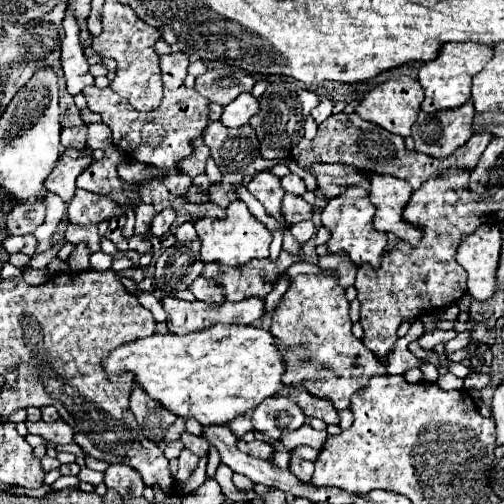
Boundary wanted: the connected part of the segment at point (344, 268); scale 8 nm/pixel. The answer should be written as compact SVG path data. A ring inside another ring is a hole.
M337 254L337 256L321 256L319 258L319 266L333 270L337 276L337 284L343 288L353 286L355 282L355 274L357 274L357 266L345 256L345 254Z

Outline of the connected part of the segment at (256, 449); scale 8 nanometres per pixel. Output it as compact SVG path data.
M239 440L237 446L239 446L241 452L245 452L245 454L249 454L249 456L263 458L263 460L271 460L271 454L275 452L271 444L261 442L261 440L253 440L253 442L243 442L243 440Z

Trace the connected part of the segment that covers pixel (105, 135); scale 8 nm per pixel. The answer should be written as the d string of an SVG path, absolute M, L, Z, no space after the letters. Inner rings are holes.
M103 122L89 124L89 128L87 128L87 146L89 148L101 148L101 150L105 150L109 144L111 144L109 128Z

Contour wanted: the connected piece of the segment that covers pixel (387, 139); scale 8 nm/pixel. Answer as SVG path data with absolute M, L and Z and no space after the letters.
M341 112L341 114L329 116L319 126L319 132L313 140L301 138L301 142L291 150L291 154L293 154L295 162L301 168L309 168L313 162L351 164L359 170L377 172L377 174L391 174L395 178L403 178L413 186L413 190L417 190L423 182L427 182L429 178L435 178L437 174L443 174L443 170L447 170L447 168L473 170L479 156L483 154L483 150L487 148L489 142L491 142L491 134L487 134L487 132L475 134L453 156L449 156L445 160L437 160L437 158L429 158L427 154L421 154L421 152L415 152L415 150L407 152L405 150L405 140L401 136L395 136L395 134L391 134L391 132L371 124L371 122L365 122L357 114L343 114Z

